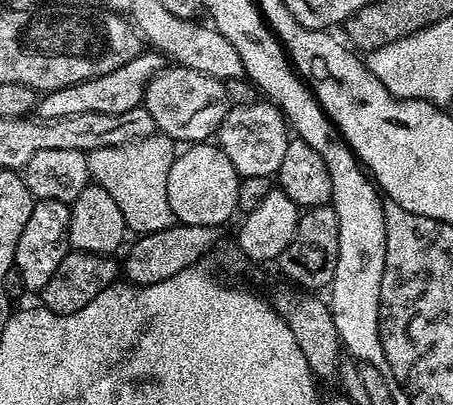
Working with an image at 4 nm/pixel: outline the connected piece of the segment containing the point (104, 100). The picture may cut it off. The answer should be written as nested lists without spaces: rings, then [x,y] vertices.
[[[143,51],[135,59],[131,59],[131,63],[123,63],[123,67],[107,71],[107,75],[92,77],[71,87],[44,94],[35,106],[36,116],[42,121],[54,121],[67,115],[85,115],[87,111],[105,115],[119,115],[119,111],[131,111],[142,104],[148,84],[166,65],[167,58],[164,53]]]

